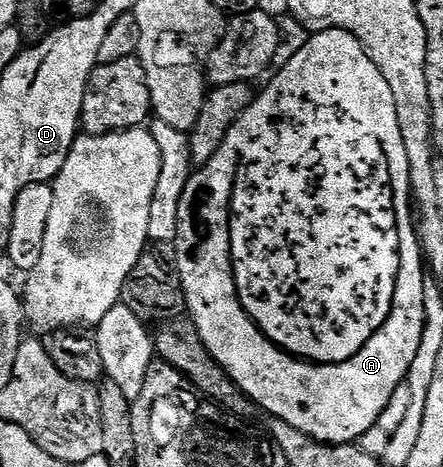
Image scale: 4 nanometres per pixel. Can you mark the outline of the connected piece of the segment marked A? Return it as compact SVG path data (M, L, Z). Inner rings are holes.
M330 27L314 32L314 37L282 67L277 73L277 78L258 92L253 102L240 119L227 131L222 146L205 165L200 166L190 176L187 187L183 191L183 199L179 199L179 231L177 232L177 262L179 263L179 275L185 292L185 303L188 316L193 326L199 331L202 343L211 351L211 355L229 373L229 377L236 383L253 402L258 410L266 409L269 417L277 417L283 423L295 427L295 431L303 431L313 441L321 441L325 445L347 445L356 443L365 432L376 426L379 415L391 403L391 395L400 385L406 384L409 376L411 363L415 363L415 351L419 351L419 343L423 339L423 327L425 326L425 283L427 280L426 270L423 268L423 254L419 240L419 229L415 224L415 213L409 210L411 205L411 190L409 187L409 164L407 163L407 151L403 148L403 135L399 135L399 115L395 115L395 95L391 95L391 87L387 87L387 79L371 63L371 59L365 53L365 48L353 38L346 29Z

